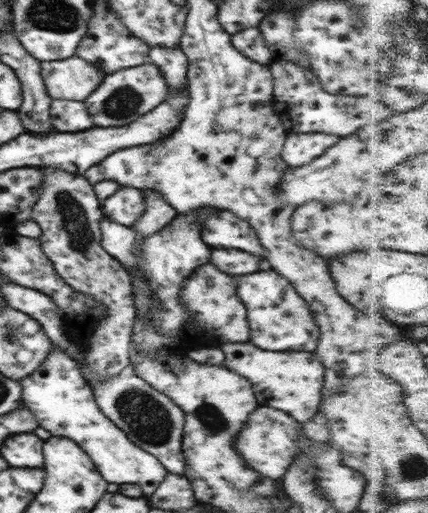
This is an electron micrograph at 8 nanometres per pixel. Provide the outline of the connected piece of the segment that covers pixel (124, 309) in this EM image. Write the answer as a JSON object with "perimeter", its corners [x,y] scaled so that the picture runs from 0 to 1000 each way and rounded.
{"perimeter":[[[100,327],[93,382],[72,413],[72,427],[91,437],[98,450],[91,466],[98,487],[154,556],[245,598],[250,614],[220,645],[196,708],[208,723],[234,735],[273,731],[306,712],[308,645],[320,618],[306,540],[290,517],[238,483],[234,431],[243,411],[220,363],[196,345],[145,329]]]}

